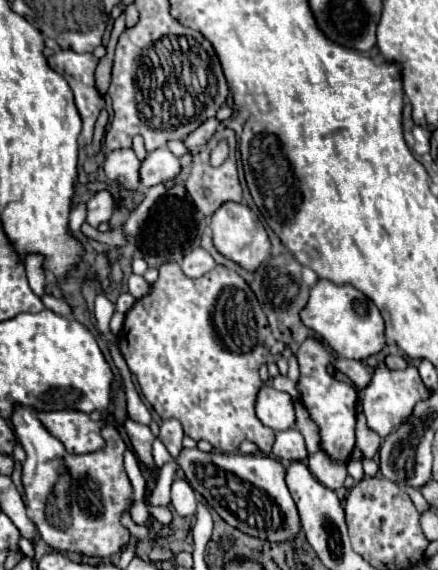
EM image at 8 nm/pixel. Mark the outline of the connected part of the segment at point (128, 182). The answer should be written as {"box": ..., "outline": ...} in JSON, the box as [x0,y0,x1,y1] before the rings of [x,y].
{"box":[103,149,141,191],"outline":[[[133,149],[111,151],[111,153],[107,153],[107,159],[103,163],[105,175],[129,191],[141,189],[139,167],[141,167],[141,161],[133,153]]]}

